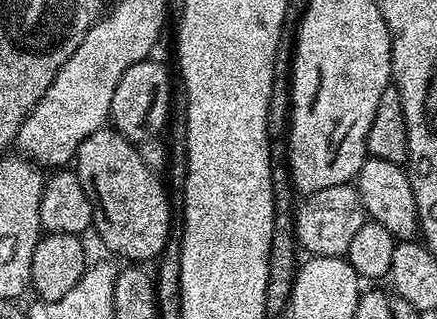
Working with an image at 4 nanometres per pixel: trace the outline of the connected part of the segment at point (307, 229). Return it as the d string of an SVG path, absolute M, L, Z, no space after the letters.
M350 183L332 185L328 189L314 191L305 196L297 204L294 218L294 233L297 235L297 246L311 256L323 255L324 257L345 256L348 245L352 245L352 237L360 230L360 225L368 221L364 205L360 201L357 186Z

